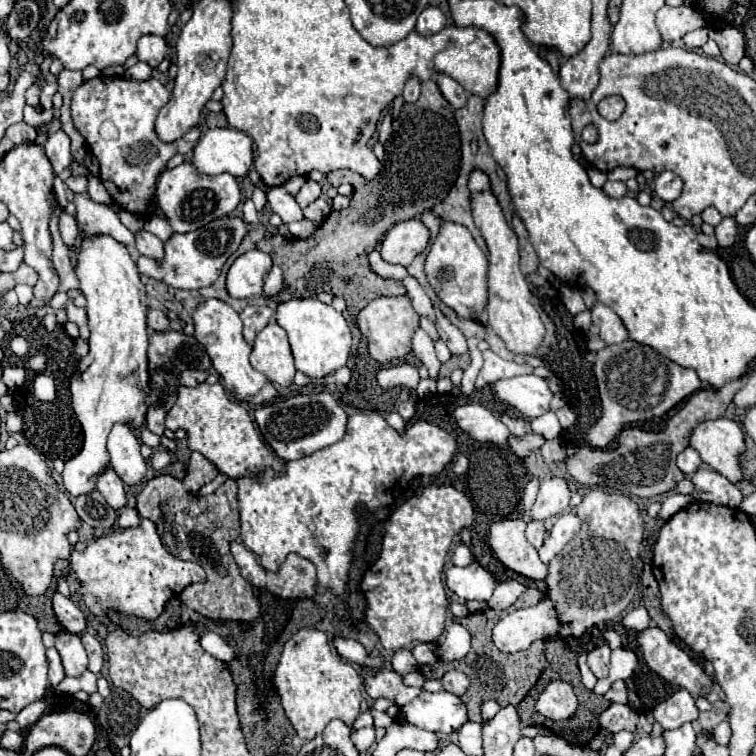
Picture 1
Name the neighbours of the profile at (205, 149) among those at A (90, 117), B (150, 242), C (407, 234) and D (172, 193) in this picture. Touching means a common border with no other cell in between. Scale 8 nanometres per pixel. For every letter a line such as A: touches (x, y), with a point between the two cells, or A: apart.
A: touches (197, 142)
B: apart
C: apart
D: touches (212, 174)

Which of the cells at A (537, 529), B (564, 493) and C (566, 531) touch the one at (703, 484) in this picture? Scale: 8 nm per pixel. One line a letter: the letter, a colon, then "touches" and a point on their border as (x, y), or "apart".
A: apart
B: apart
C: apart

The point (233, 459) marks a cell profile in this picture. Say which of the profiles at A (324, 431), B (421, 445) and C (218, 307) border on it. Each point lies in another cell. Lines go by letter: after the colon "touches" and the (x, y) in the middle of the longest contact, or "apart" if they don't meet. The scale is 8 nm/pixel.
A: touches (265, 440)
B: touches (261, 470)
C: touches (229, 393)

